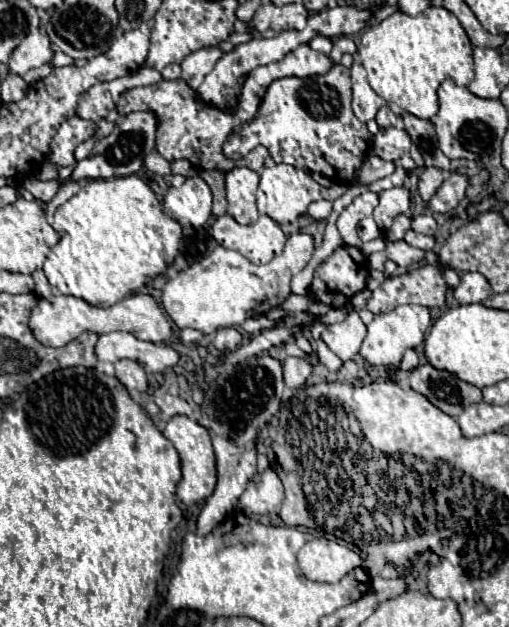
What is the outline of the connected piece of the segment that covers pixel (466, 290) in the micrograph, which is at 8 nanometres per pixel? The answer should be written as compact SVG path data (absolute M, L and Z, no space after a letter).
M464 272L460 286L454 290L454 298L460 304L484 302L488 296L492 296L492 288L488 280L478 272Z

